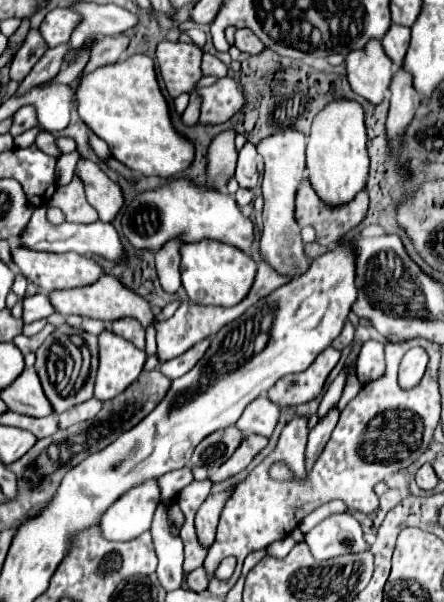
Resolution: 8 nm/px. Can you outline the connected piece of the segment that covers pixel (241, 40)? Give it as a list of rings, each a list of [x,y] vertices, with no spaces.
[[[239,28],[237,34],[235,34],[235,46],[241,50],[241,52],[247,52],[251,56],[255,54],[261,54],[265,50],[265,44],[249,30],[249,28]]]

